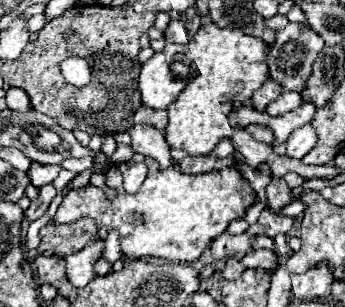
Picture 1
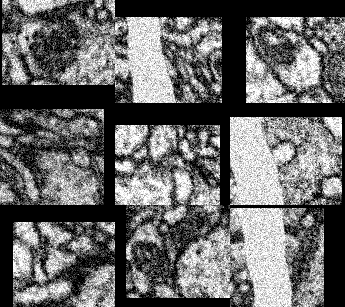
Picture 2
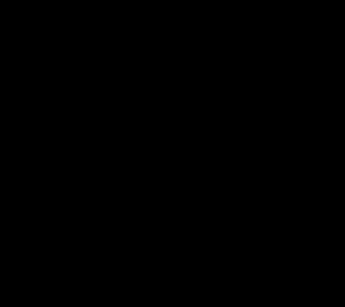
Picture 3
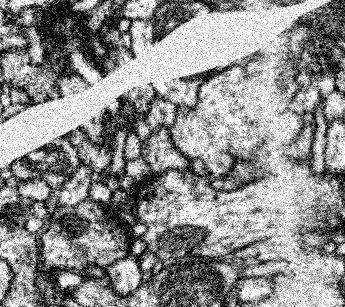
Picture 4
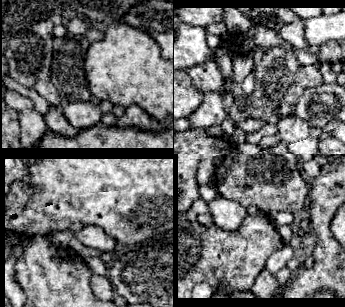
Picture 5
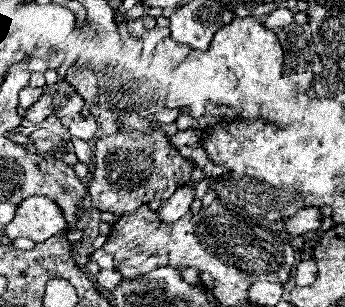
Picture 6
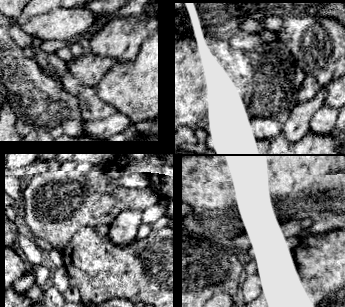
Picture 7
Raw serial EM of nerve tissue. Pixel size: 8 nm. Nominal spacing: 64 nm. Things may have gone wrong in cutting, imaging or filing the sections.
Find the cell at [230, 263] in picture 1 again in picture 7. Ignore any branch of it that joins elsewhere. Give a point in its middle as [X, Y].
[252, 287]

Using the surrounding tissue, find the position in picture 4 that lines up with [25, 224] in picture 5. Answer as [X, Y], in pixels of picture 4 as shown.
[326, 221]

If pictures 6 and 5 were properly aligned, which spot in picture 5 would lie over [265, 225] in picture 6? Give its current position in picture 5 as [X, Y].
[132, 246]

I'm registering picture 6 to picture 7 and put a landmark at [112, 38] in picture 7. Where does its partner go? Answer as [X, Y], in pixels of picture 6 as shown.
[188, 20]

